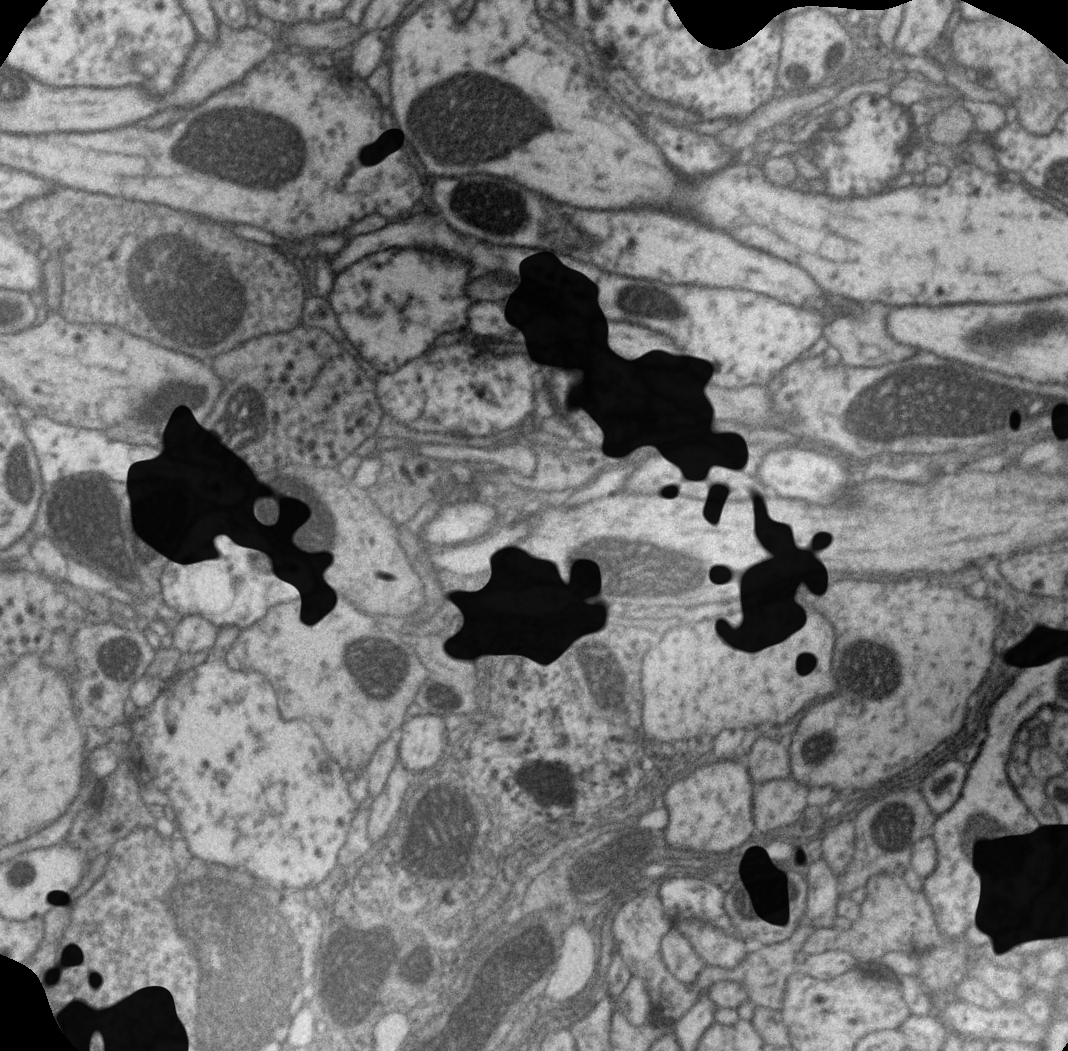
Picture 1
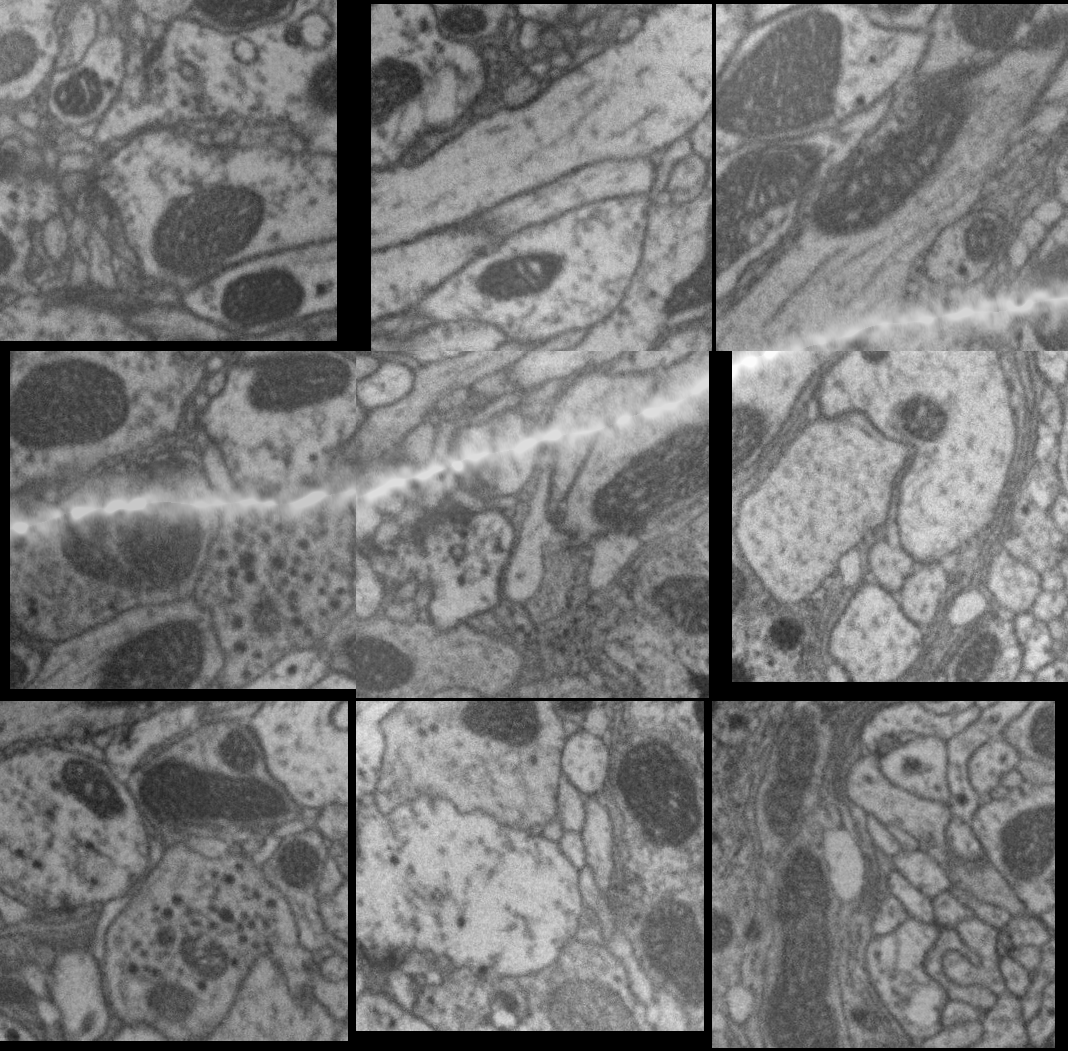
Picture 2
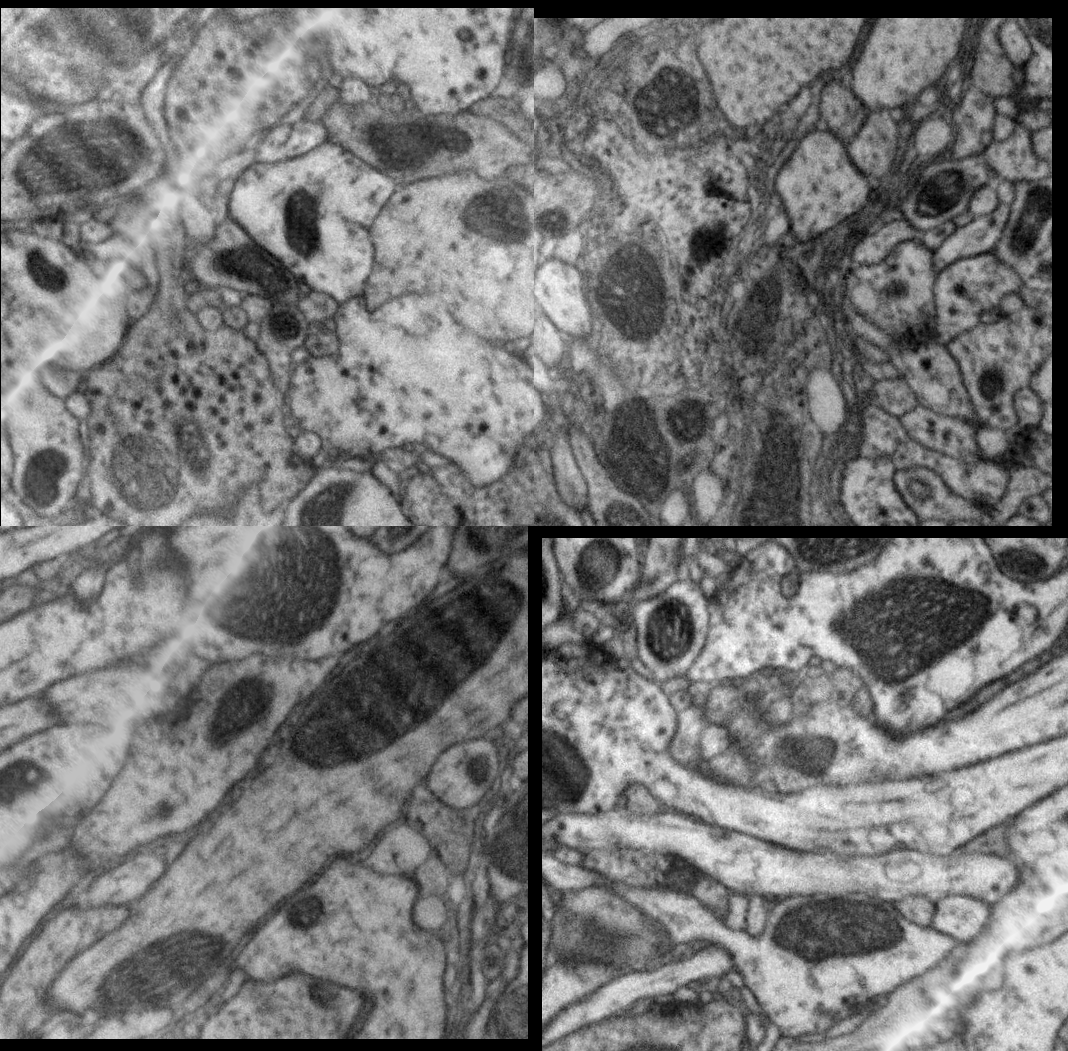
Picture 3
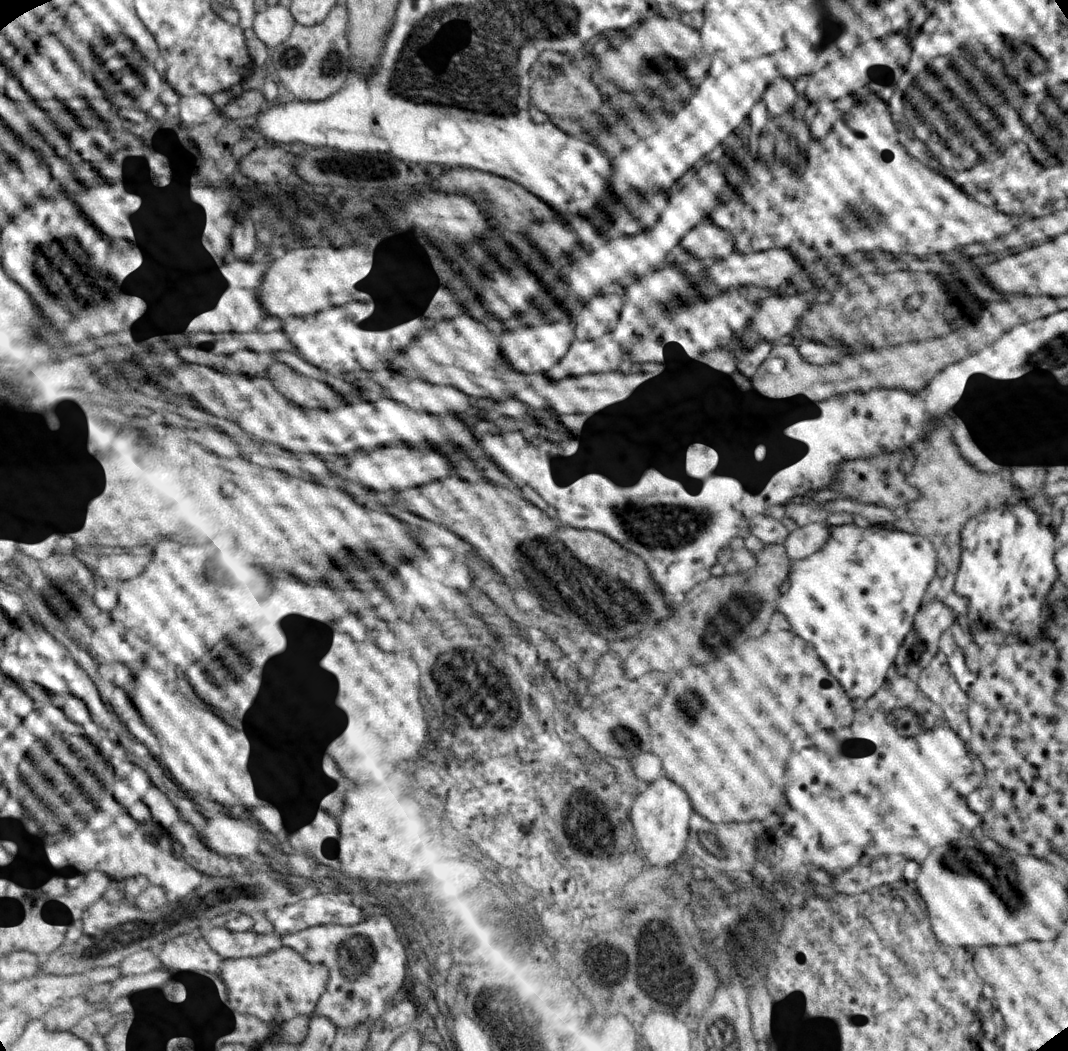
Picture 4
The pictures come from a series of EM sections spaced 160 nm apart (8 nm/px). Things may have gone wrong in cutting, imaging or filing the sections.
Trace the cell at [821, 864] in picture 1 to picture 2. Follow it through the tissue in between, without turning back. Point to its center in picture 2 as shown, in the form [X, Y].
[1039, 649]

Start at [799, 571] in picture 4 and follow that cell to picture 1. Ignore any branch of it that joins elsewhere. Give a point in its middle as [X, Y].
[210, 575]

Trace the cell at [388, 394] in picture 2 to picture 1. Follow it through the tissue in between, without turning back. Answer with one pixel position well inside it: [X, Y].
[487, 319]

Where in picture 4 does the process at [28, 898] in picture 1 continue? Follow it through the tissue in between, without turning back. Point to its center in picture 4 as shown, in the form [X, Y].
[975, 893]

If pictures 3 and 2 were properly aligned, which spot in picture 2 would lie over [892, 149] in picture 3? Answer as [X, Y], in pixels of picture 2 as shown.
[939, 622]

